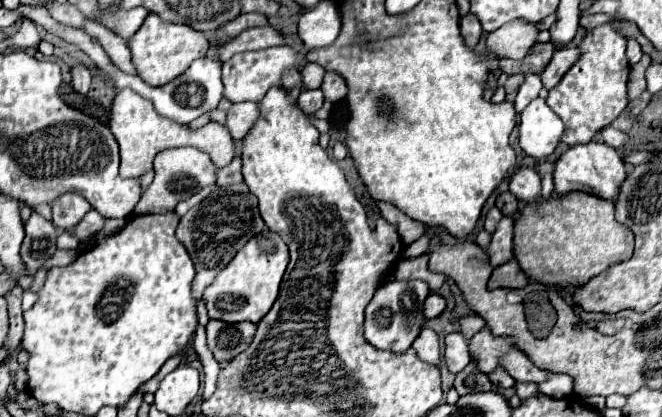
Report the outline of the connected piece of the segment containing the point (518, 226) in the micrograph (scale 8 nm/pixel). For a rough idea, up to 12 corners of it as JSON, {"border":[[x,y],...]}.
{"border":[[550,197],[514,223],[514,257],[582,287],[634,253],[614,203]]}

